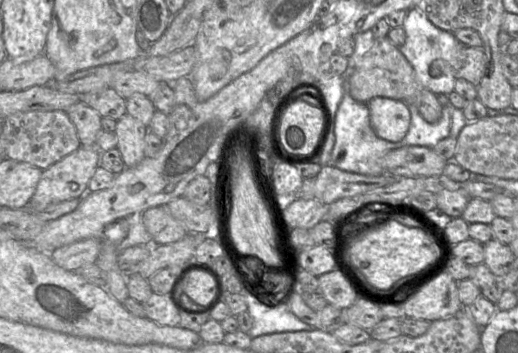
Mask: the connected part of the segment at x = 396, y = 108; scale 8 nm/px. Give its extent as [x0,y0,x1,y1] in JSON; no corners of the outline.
[367,97,411,142]

